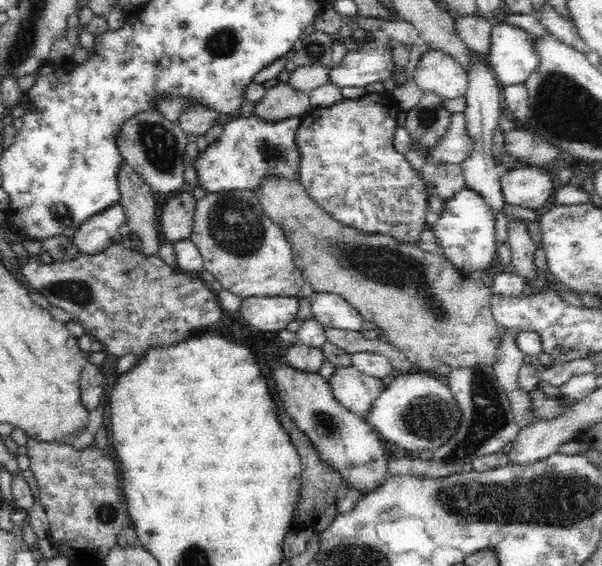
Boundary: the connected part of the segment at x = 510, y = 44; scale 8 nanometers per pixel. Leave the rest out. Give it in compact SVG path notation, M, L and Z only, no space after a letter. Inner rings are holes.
M493 22L490 41L488 51L483 57L495 71L497 80L502 86L524 83L538 67L538 51L534 50L534 42L524 29L504 22Z

